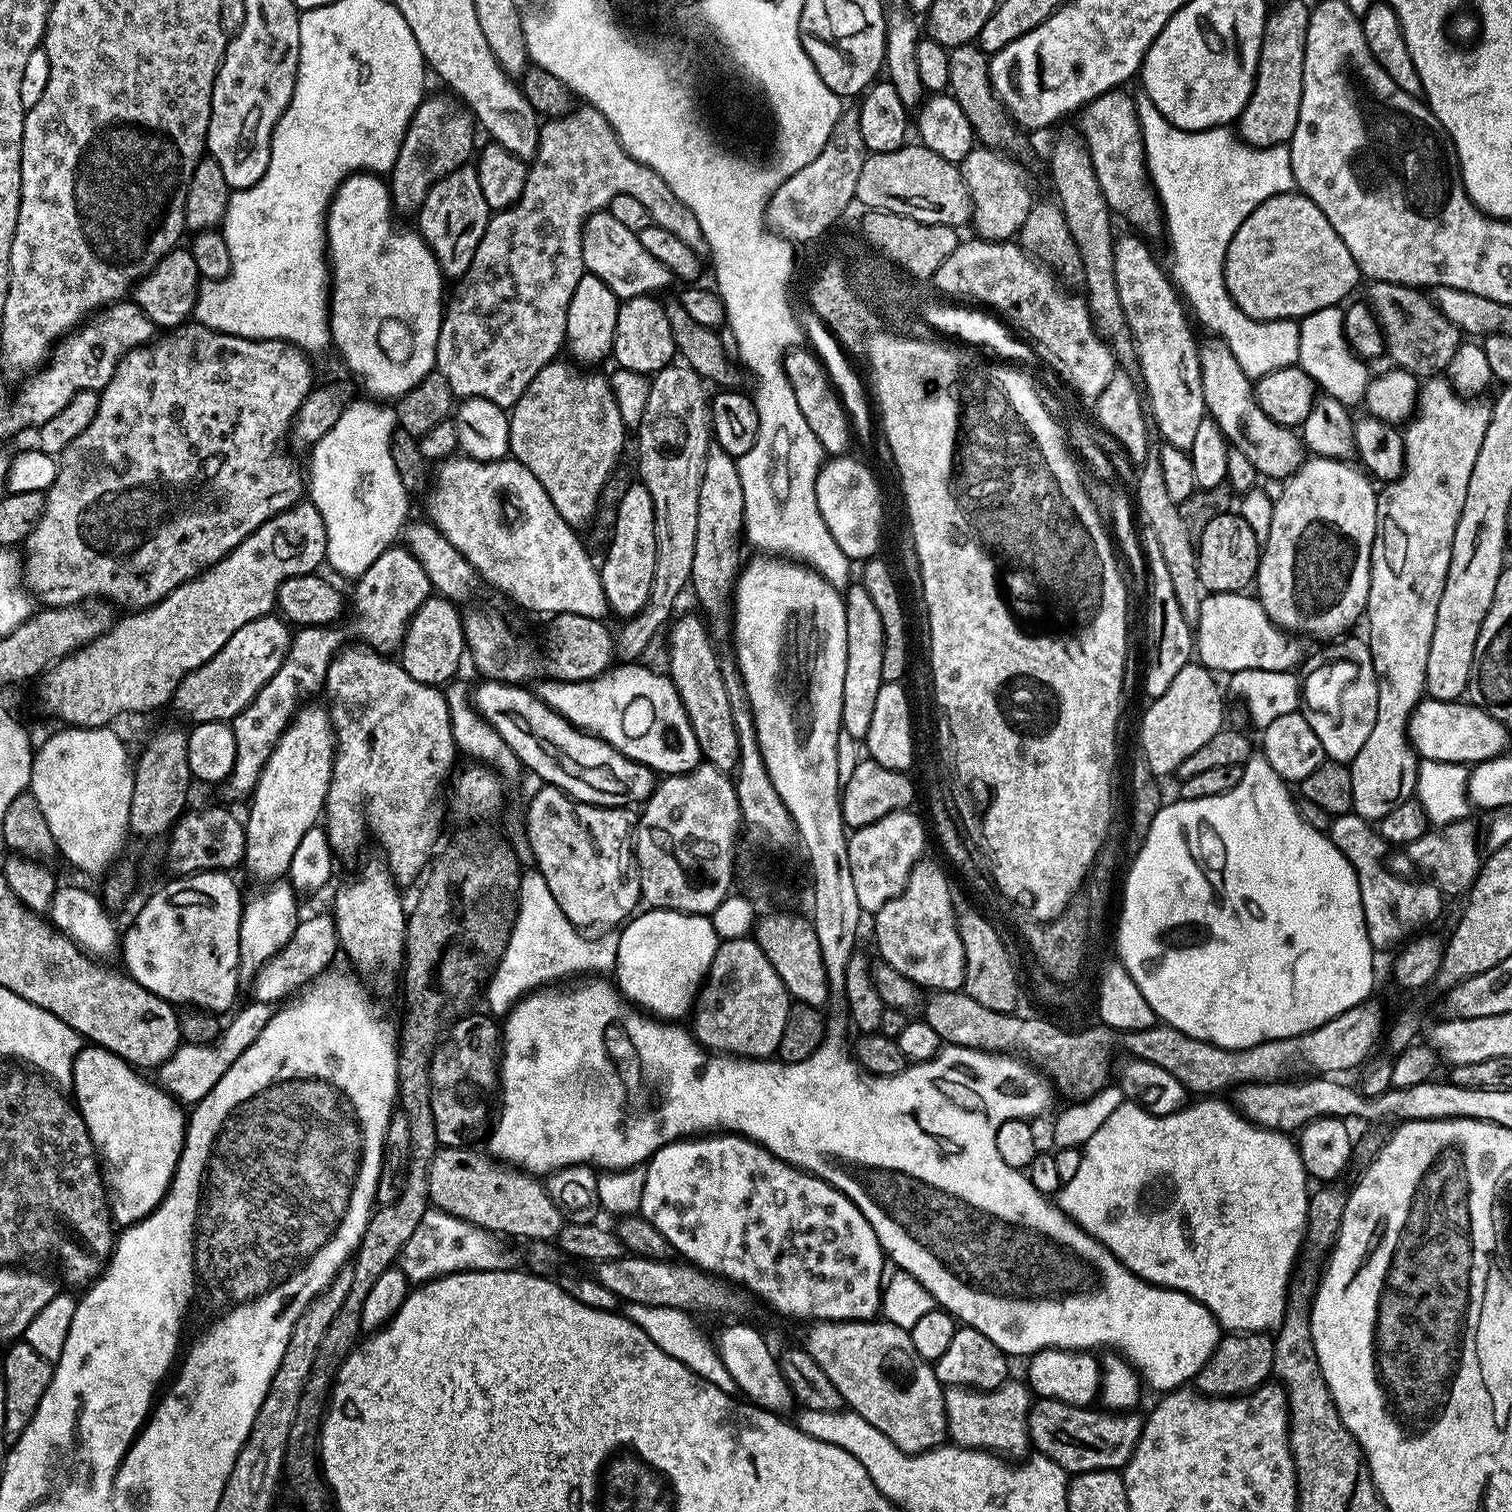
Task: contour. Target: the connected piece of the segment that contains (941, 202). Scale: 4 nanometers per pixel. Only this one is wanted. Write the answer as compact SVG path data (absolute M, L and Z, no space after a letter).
M919 142L905 143L903 148L893 152L873 152L865 155L862 174L858 174L856 200L864 203L865 209L902 214L923 224L941 224L959 229L960 224L967 225L972 219L972 199L969 198L968 188L960 177L959 167L934 154L934 150L924 147Z

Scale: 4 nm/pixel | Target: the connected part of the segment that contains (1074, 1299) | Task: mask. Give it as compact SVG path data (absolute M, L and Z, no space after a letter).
M581 979L580 988L574 989L573 992L559 992L559 987L556 986L529 992L508 1012L502 1024L500 1058L502 1103L498 1108L498 1119L490 1132L492 1141L488 1144L489 1149L487 1148L495 1159L544 1178L571 1164L586 1164L597 1170L634 1168L651 1160L652 1155L663 1144L673 1144L675 1140L692 1138L697 1134L724 1133L744 1136L748 1140L753 1140L755 1144L760 1144L767 1152L773 1152L778 1159L786 1161L787 1164L793 1164L795 1168L802 1168L819 1180L832 1184L843 1196L850 1198L850 1202L854 1202L854 1206L862 1210L870 1226L874 1226L874 1234L878 1234L878 1242L885 1257L891 1263L893 1260L899 1271L914 1277L943 1311L950 1313L961 1325L978 1330L978 1334L986 1334L986 1338L990 1338L990 1342L994 1342L994 1346L1001 1348L1004 1355L1009 1358L1015 1356L1030 1358L1043 1348L1073 1350L1108 1348L1104 1350L1111 1350L1123 1356L1136 1369L1147 1387L1149 1384L1150 1387L1157 1388L1157 1393L1167 1394L1195 1381L1210 1354L1214 1354L1214 1350L1219 1346L1222 1339L1220 1323L1213 1318L1210 1310L1206 1310L1206 1306L1202 1306L1202 1302L1186 1295L1185 1292L1173 1288L1159 1288L1157 1284L1147 1284L1144 1280L1139 1280L1130 1269L1122 1266L1122 1262L1118 1262L1118 1258L1114 1258L1114 1254L1110 1254L1110 1250L1106 1250L1106 1246L1099 1244L1095 1236L1086 1234L1086 1230L1077 1226L1049 1197L1034 1190L1034 1186L1021 1169L1011 1168L1006 1166L1006 1162L1002 1162L996 1145L998 1126L1002 1126L1002 1122L1007 1120L1040 1116L1047 1110L1048 1103L1052 1100L1053 1089L1049 1081L1031 1063L1003 1052L944 1046L932 1059L923 1060L920 1064L909 1063L898 1074L875 1076L873 1072L860 1067L849 1041L847 1044L843 1040L845 1024L843 1019L827 1021L826 1035L818 1050L814 1050L814 1054L810 1054L810 1058L802 1062L786 1064L779 1058L741 1058L731 1054L717 1054L702 1047L687 1027L679 1028L681 1025L676 1022L661 1022L645 1014L639 1007L629 1004L619 991L610 987L610 984L608 989L608 984L604 980L607 979Z

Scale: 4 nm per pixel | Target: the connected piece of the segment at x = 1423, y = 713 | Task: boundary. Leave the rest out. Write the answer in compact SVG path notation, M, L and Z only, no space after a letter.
M1425 698L1412 711L1408 720L1408 740L1421 761L1450 762L1471 766L1481 764L1509 751L1509 729L1486 710L1474 703L1460 700L1434 700Z

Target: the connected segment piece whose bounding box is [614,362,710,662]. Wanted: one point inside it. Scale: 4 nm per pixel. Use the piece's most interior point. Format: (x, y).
(674, 429)

